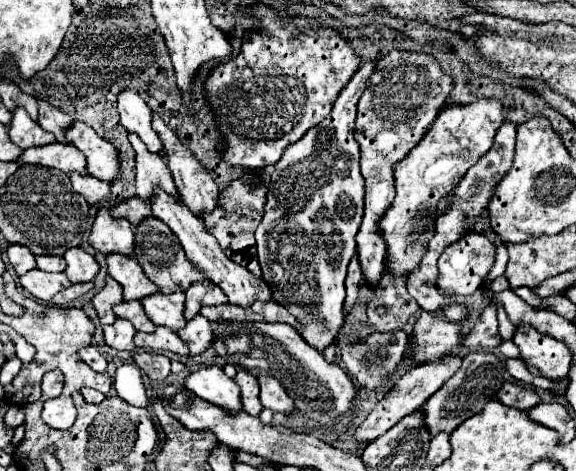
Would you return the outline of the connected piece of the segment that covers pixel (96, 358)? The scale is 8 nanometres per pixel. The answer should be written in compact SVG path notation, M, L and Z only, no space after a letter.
M93 345L83 347L83 349L79 351L79 357L81 357L91 369L95 369L95 371L101 371L101 373L103 373L103 371L106 370L107 360L99 353L99 349L93 347Z

